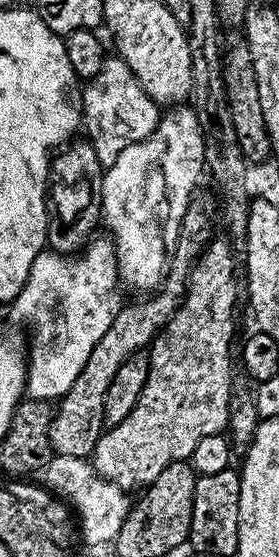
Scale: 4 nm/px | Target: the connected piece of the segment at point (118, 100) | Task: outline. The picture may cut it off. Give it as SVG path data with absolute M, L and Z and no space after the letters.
M120 57L106 58L99 74L84 84L81 91L81 114L84 134L105 169L115 165L119 153L123 153L127 145L143 141L153 134L162 116L159 104L143 93L143 85L139 85L135 73L131 73Z

